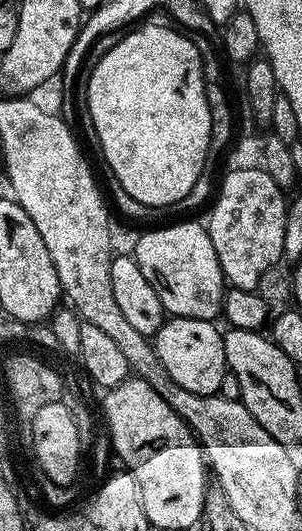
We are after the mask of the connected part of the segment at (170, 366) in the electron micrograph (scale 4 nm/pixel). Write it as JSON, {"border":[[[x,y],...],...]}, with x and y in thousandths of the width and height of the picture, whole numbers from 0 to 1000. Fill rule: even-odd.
{"border":[[[566,595],[540,605],[530,623],[503,637],[513,663],[523,665],[543,699],[606,733],[649,744],[702,746],[735,729],[735,718],[755,706],[738,621],[719,620],[709,605],[666,605],[632,597]]]}

